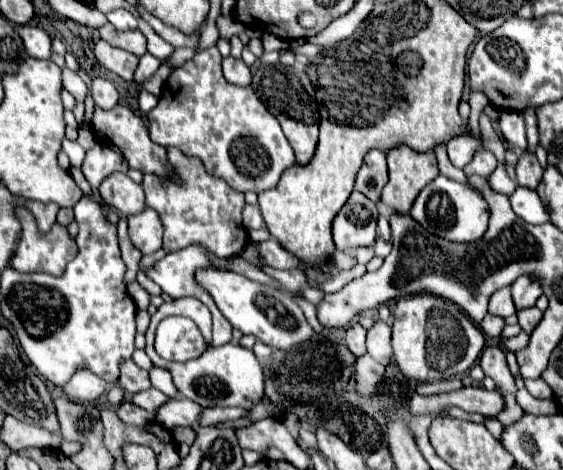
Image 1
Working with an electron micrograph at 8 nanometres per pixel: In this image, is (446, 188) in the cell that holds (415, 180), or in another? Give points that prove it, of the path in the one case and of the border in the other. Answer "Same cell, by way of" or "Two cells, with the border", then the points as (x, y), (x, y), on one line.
Two cells, with the border (410, 214), (417, 194), (420, 194), (420, 191), (430, 181), (434, 181), (439, 174)

